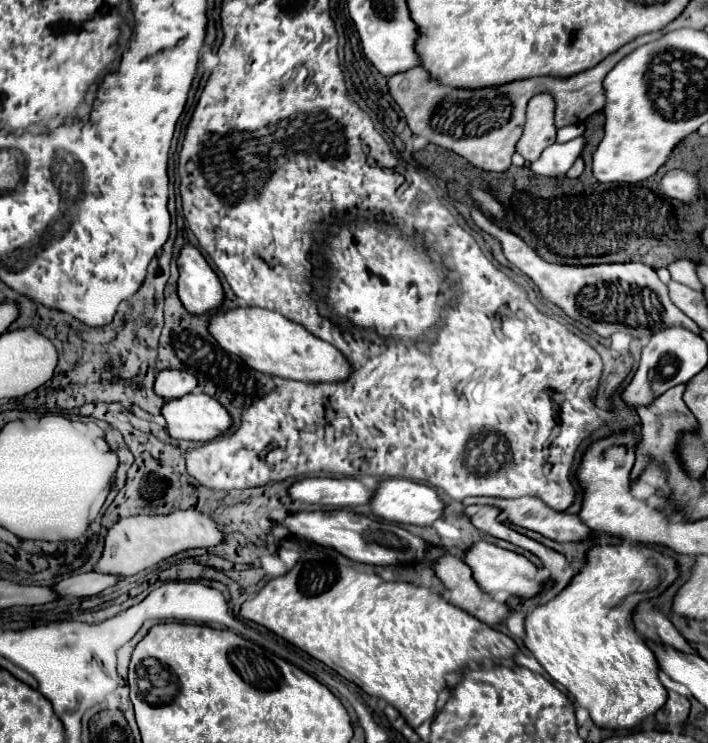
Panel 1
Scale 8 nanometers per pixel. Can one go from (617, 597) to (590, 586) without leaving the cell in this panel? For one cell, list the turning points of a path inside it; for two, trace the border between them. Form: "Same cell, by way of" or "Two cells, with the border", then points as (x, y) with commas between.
Same cell, by way of (621, 591)

